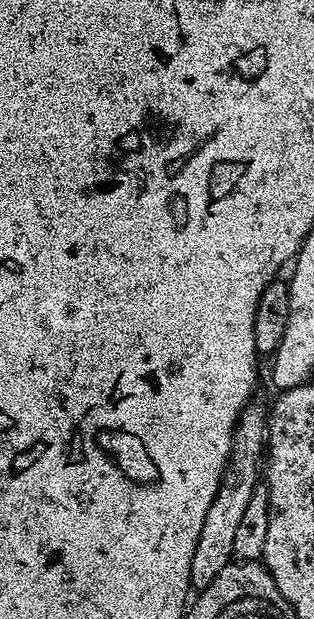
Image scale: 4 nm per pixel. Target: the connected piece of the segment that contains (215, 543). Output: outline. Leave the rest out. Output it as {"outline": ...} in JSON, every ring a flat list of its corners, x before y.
{"outline":[[249,403,240,413,236,420,236,430,232,436,232,446,228,456,228,466,218,487,218,495,214,503,210,503,210,511,206,511,206,523,202,523,202,535,198,535,198,547,194,547,194,559,190,559,189,586,199,591,210,587,218,576,218,571,226,567,229,561,233,560,234,535,238,528,238,522,250,503,250,495,258,491,256,480,262,477,262,458,266,453,266,430,268,419,266,409,257,403]]}

